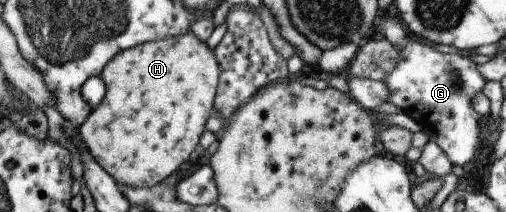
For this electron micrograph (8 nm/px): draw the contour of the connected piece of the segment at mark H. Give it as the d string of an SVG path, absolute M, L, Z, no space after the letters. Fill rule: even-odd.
M192 33L176 38L146 42L113 56L101 69L99 78L106 85L100 103L77 126L83 145L94 161L120 186L151 188L188 163L188 155L198 145L204 123L214 113L213 99L219 80L213 50Z

